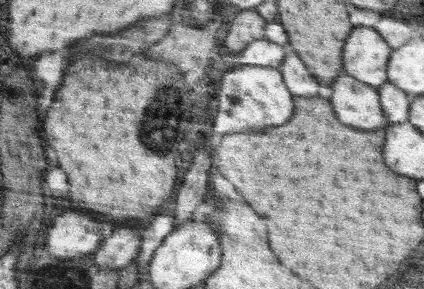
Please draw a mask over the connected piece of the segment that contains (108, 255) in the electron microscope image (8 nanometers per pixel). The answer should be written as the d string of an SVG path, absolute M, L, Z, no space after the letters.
M117 227L109 239L105 239L100 249L93 252L95 265L99 269L121 269L127 267L137 257L143 243L143 234L135 228Z

